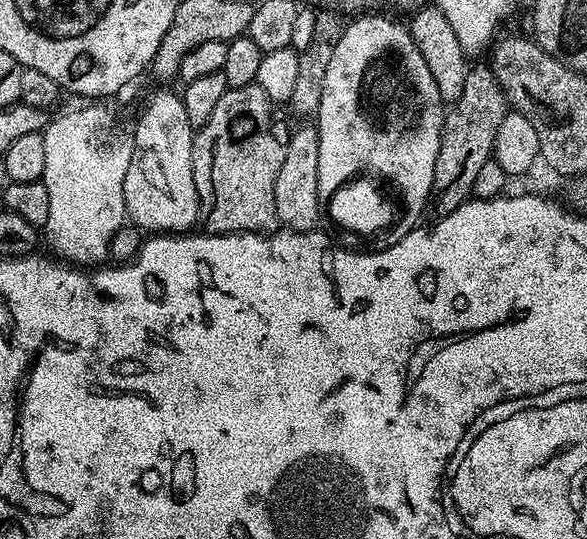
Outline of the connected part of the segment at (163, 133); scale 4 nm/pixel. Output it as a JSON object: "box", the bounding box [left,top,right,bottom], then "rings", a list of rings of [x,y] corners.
{"box":[124,92,199,235],"rings":[[[177,92],[156,94],[138,117],[138,126],[132,136],[128,175],[124,175],[124,203],[127,218],[147,234],[186,235],[199,224],[198,192],[192,171],[195,132],[195,126],[188,123],[188,111],[184,111],[184,103]]]}

